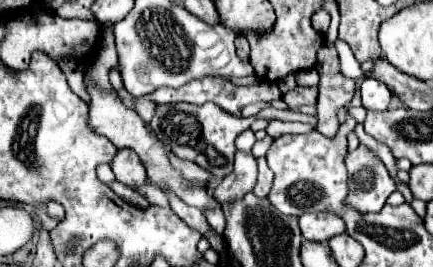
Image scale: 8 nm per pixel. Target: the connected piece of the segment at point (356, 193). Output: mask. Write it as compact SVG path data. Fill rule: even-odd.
M359 144L355 152L347 154L345 166L349 172L349 196L345 204L363 214L379 212L395 190L395 182L385 164Z

